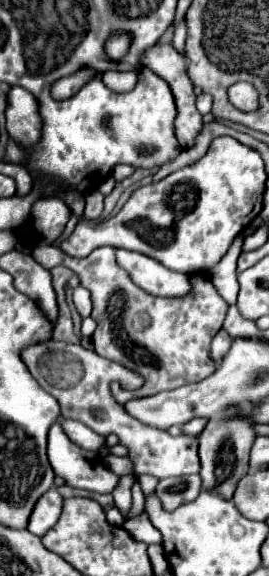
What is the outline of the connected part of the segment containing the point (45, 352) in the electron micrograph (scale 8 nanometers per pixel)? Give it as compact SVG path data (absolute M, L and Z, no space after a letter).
M47 339L43 343L29 345L21 351L21 359L29 367L31 375L37 383L53 395L61 405L61 415L67 419L77 419L91 427L95 433L107 437L107 433L117 433L121 445L129 449L129 457L133 459L135 473L149 473L157 479L165 477L181 477L199 473L199 457L197 457L197 439L179 435L173 437L167 431L147 427L125 413L125 409L113 399L109 391L109 383L119 379L123 367L117 367L113 361L99 357L95 351L89 351L81 345L69 345L65 341Z

